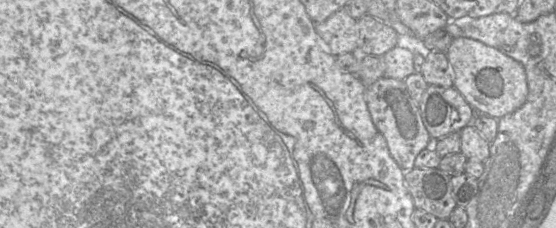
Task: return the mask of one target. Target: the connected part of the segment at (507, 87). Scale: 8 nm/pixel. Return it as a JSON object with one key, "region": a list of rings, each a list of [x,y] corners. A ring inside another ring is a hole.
{"region":[[[467,37],[454,38],[446,54],[451,65],[453,87],[473,107],[476,114],[499,119],[525,103],[528,96],[527,75],[520,62],[494,47]]]}

